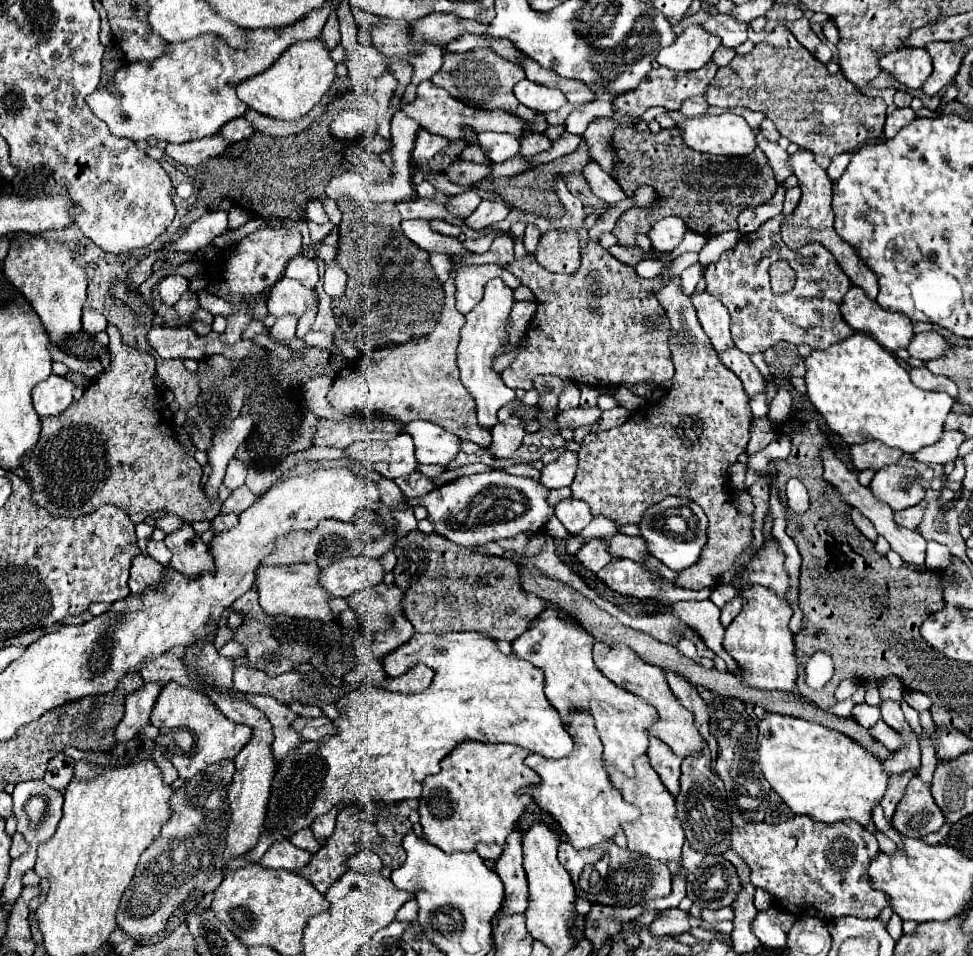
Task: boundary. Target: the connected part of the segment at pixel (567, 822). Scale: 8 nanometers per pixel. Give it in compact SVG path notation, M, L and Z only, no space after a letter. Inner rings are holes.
M575 710L569 726L565 728L569 732L569 736L573 738L575 742L575 748L573 748L573 754L565 756L565 758L545 758L541 754L535 754L535 752L529 752L529 758L527 758L527 766L533 768L539 776L541 776L541 782L537 786L529 786L529 790L525 790L529 796L535 798L535 802L549 814L553 814L553 818L561 824L561 828L565 830L569 842L581 850L581 848L593 848L605 840L613 840L615 832L621 828L623 822L633 822L639 818L639 810L625 802L621 792L613 788L603 764L601 764L601 758L603 758L603 744L597 736L597 730L595 730L595 724L593 724L593 718L589 718L589 712L587 710Z

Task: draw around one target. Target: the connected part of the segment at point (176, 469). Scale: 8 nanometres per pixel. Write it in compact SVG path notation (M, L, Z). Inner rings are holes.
M109 324L107 334L111 352L109 372L95 378L97 382L91 382L83 398L79 402L73 402L63 414L41 418L39 442L35 450L29 452L29 462L25 458L21 462L31 486L33 502L45 508L55 518L77 518L95 512L105 504L113 504L127 512L133 524L143 522L157 510L167 510L187 524L193 524L197 520L213 520L221 512L223 502L219 498L207 498L201 486L201 464L185 452L177 438L173 438L173 412L169 410L167 414L167 404L163 398L157 398L153 384L155 360L147 352L125 346L121 342L117 326Z

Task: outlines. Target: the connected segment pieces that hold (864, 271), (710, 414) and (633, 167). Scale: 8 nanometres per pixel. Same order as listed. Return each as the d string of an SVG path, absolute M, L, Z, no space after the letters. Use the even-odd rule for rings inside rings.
M799 150L791 156L791 170L799 178L799 188L803 194L801 194L801 200L799 200L797 208L793 210L793 214L787 216L781 224L781 238L783 238L785 246L797 248L797 246L805 246L809 242L817 242L817 244L825 246L835 256L841 270L849 276L851 284L861 288L867 294L867 298L875 300L877 298L875 274L869 272L869 268L865 268L863 262L859 262L859 256L855 254L855 250L851 250L851 246L847 246L847 242L843 242L833 228L835 216L831 210L831 180L827 178L827 172L823 168L819 168L819 164L815 162L815 158L809 150Z
M675 278L667 288L659 292L659 302L669 318L669 348L671 348L671 362L675 366L675 378L673 386L667 390L665 400L649 406L647 404L635 412L631 412L629 420L613 430L605 432L589 432L585 436L585 442L579 452L579 468L577 476L571 484L573 498L585 500L591 506L593 516L607 516L617 526L627 522L641 520L641 514L661 502L667 496L681 496L685 500L697 502L709 520L707 526L707 544L701 552L701 558L689 566L689 570L681 570L675 576L675 584L689 590L701 590L709 588L719 582L721 574L735 562L735 558L751 544L753 540L753 516L737 512L737 508L731 502L729 496L729 466L737 462L737 456L745 452L745 446L751 438L749 426L753 422L751 408L743 390L741 380L721 364L717 352L713 350L713 344L709 338L705 338L705 332L701 330L701 324L697 322L697 314L693 310L691 298L685 296L679 288L679 278ZM687 420L691 420L691 426L699 426L701 434L697 436L697 446L687 448L683 444L683 434L677 430L683 426L687 430Z
M617 126L617 130L613 130L613 150L615 150L617 160L615 160L615 172L611 176L617 180L617 184L625 192L625 196L633 198L635 190L643 184L653 186L655 194L657 194L657 200L651 206L647 206L647 208L633 206L625 214L621 214L621 218L617 220L617 228L613 228L613 236L617 238L617 244L621 244L621 246L635 246L637 234L647 234L649 228L653 226L653 222L657 222L665 216L679 216L689 230L693 230L701 236L717 236L727 230L737 230L737 216L745 208L761 206L761 204L769 202L777 190L773 170L767 164L767 158L761 150L755 150L755 154L751 154L749 158L717 158L713 154L701 154L701 152L689 150L689 146L685 146L685 140L681 138L681 130L677 126L665 128L657 134L653 134L649 130L637 132L635 126Z

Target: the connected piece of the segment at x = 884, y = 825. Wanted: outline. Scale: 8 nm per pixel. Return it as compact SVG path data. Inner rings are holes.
M879 804L875 805L873 808L872 820L875 826L881 832L883 832L885 835L887 835L897 844L898 848L903 848L903 842L899 832L897 832L896 829L892 829L892 828L895 828L893 824L889 826L889 823L887 823L887 820L883 815L883 810Z

